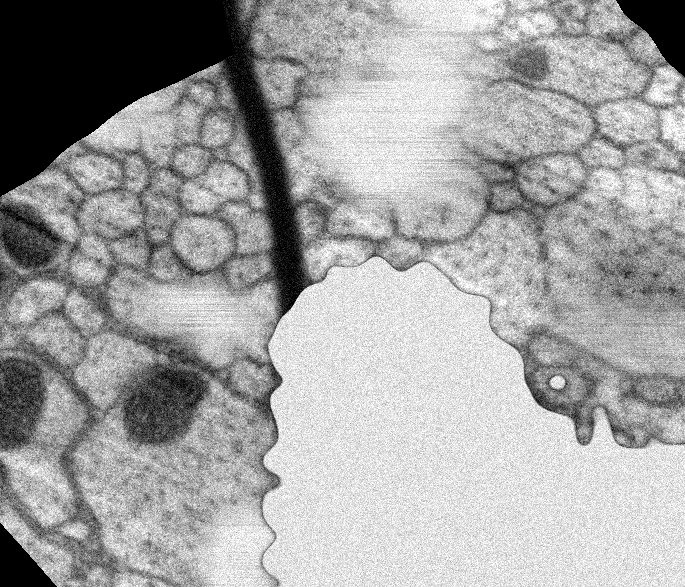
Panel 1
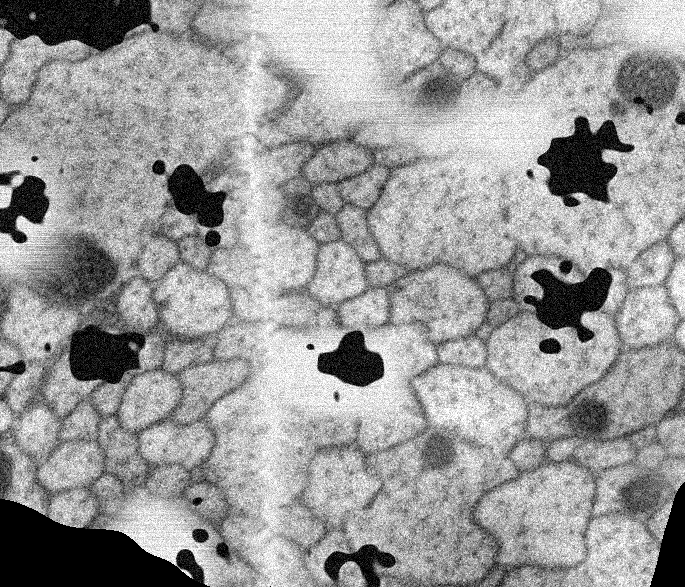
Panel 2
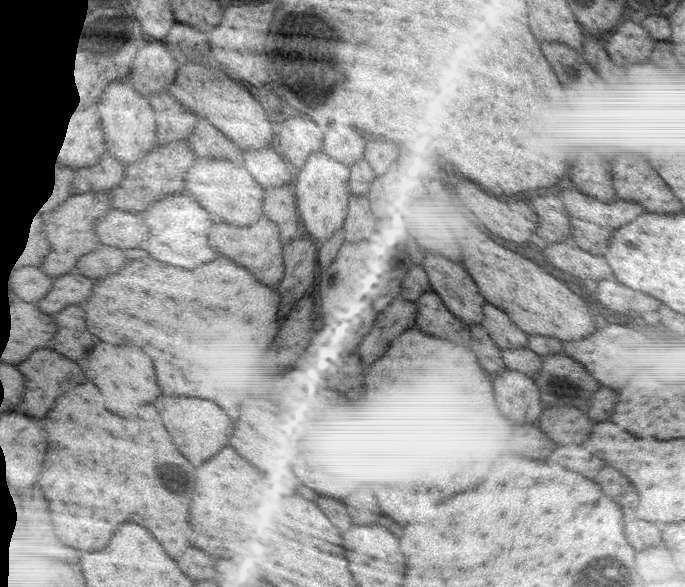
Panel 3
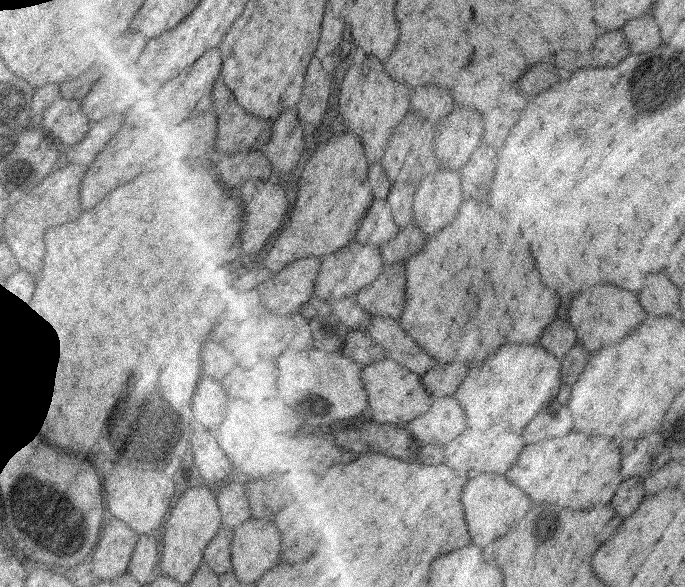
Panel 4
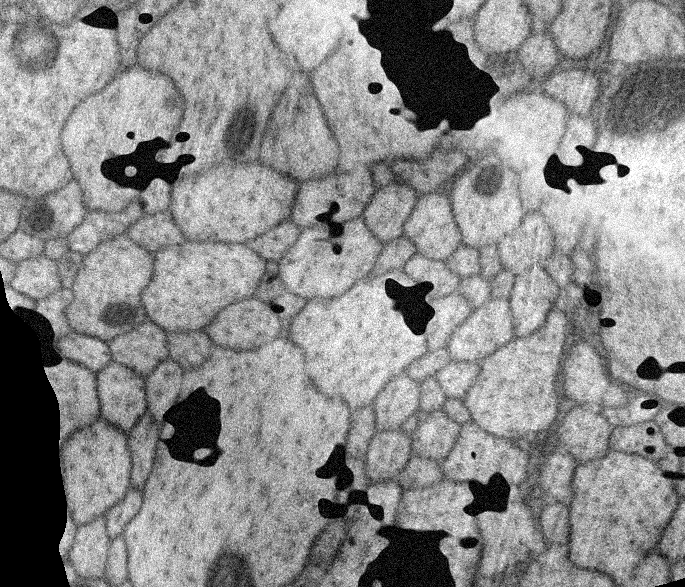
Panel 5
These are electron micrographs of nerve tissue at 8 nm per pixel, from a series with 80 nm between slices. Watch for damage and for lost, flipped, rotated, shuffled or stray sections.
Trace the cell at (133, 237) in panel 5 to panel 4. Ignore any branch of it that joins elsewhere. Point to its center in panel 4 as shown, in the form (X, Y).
(637, 458)

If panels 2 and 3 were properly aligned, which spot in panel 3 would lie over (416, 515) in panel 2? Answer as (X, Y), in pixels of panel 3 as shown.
(115, 467)

